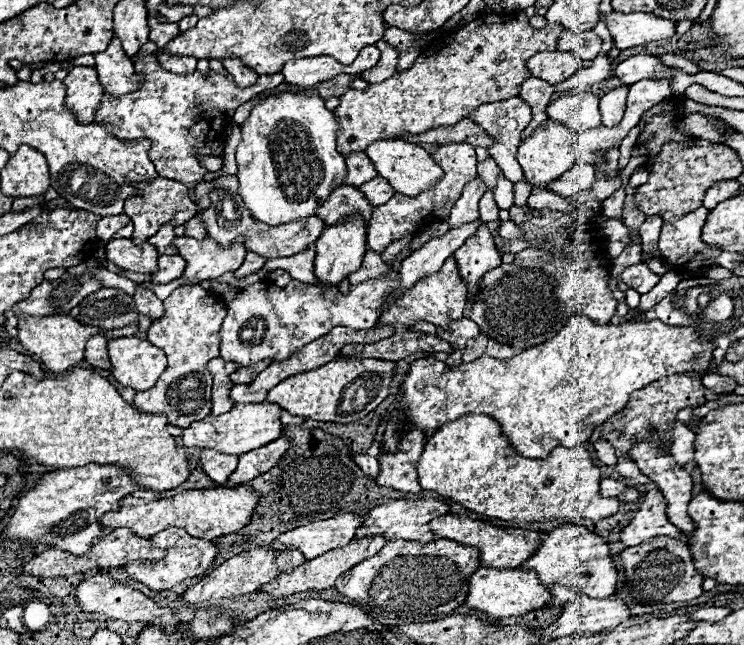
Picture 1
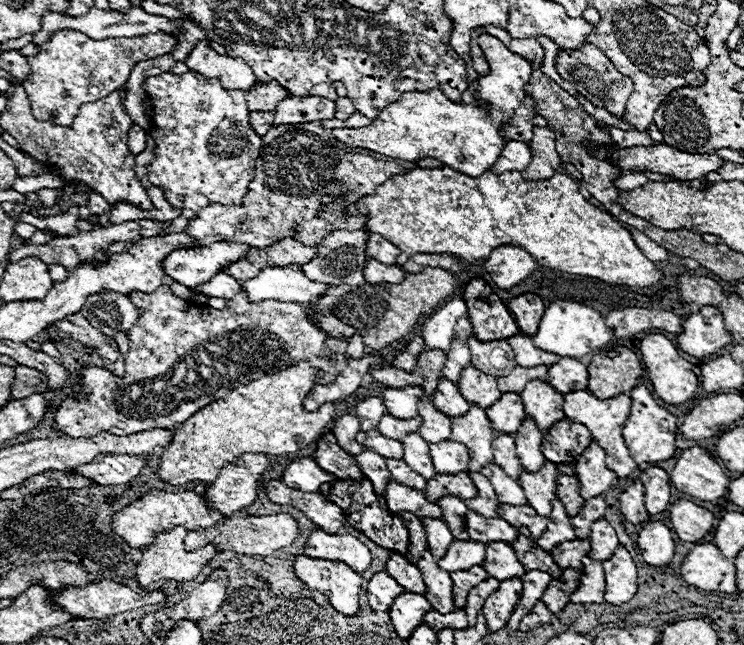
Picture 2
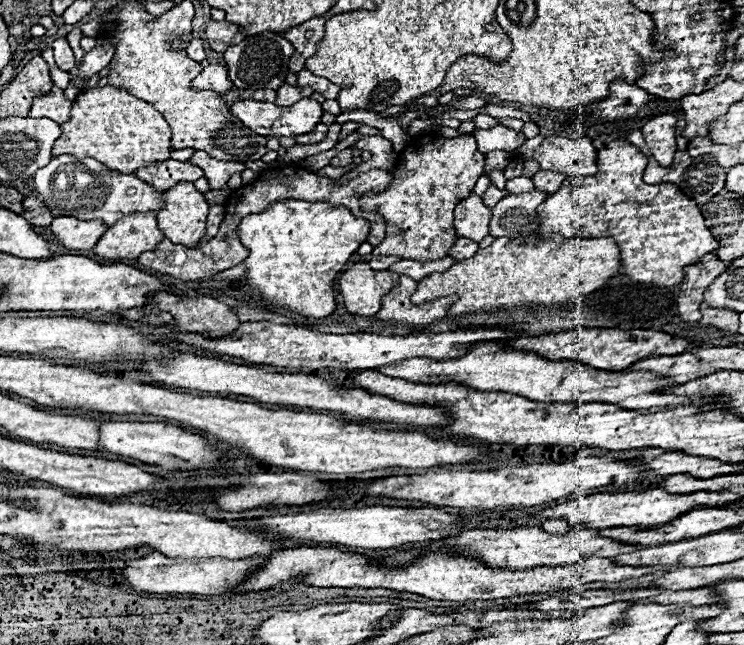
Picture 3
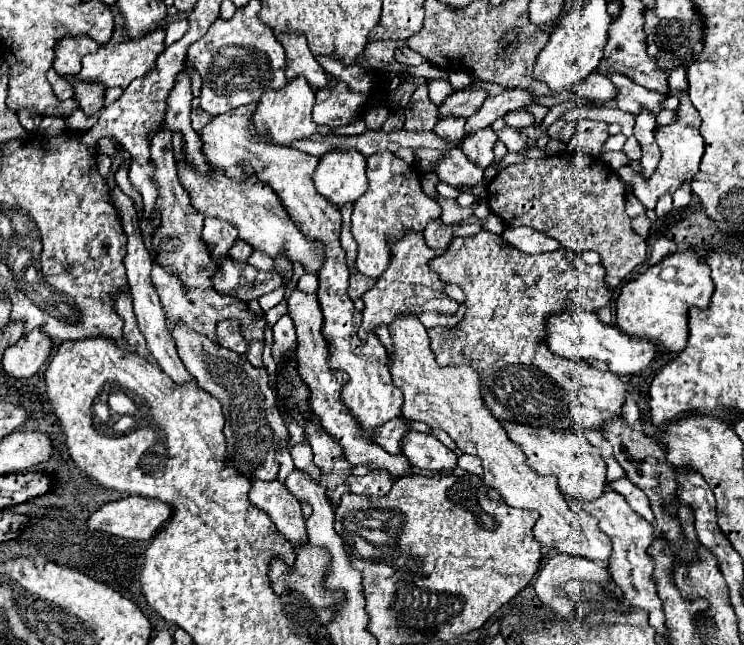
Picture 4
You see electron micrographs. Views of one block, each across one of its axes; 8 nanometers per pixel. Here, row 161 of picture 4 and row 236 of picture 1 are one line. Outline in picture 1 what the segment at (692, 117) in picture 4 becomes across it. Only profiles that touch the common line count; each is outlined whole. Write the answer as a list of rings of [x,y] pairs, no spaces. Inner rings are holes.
[[[698,208],[690,214],[686,214],[682,220],[674,222],[674,224],[664,224],[662,226],[662,234],[660,234],[660,242],[658,242],[658,248],[660,248],[660,254],[662,254],[662,260],[666,266],[670,266],[672,272],[676,274],[688,274],[692,278],[696,276],[702,276],[702,270],[710,270],[710,268],[718,268],[716,260],[722,250],[720,248],[710,248],[702,242],[700,234],[702,234],[702,226],[706,222],[706,216],[708,216],[708,210],[706,208]]]

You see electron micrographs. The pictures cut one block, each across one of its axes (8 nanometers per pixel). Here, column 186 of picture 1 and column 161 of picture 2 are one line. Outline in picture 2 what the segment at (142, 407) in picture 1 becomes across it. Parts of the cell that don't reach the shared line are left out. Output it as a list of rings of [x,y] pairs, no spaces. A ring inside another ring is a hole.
[[[164,284],[158,292],[132,292],[128,298],[142,310],[142,316],[126,332],[130,338],[126,376],[116,378],[100,368],[86,368],[76,380],[82,390],[64,398],[58,406],[56,426],[66,436],[92,438],[100,432],[126,436],[156,426],[174,428],[232,388],[264,374],[308,362],[324,370],[324,376],[315,382],[328,384],[346,366],[346,342],[326,338],[306,320],[304,306],[296,302],[250,302],[246,292],[240,290],[224,310],[216,310],[188,304]],[[322,354],[330,358],[320,358]]]

